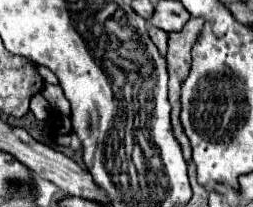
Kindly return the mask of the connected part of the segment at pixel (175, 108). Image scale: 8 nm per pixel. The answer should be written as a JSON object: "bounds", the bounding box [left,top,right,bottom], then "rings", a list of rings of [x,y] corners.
{"bounds":[167,17,203,161],"rings":[[[191,17],[183,31],[169,33],[169,51],[167,51],[167,71],[169,71],[169,103],[171,103],[171,127],[175,139],[181,143],[181,151],[185,161],[191,161],[191,145],[189,139],[183,133],[183,127],[179,123],[179,89],[185,77],[189,75],[191,69],[191,47],[203,27],[201,17]]]}

